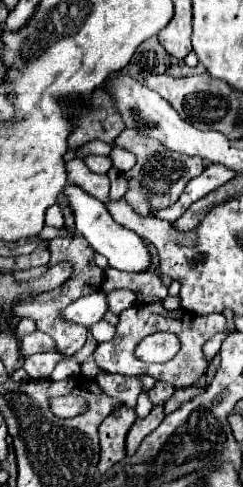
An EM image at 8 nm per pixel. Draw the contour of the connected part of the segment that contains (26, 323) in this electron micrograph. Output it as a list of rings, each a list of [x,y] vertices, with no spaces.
[[[22,319],[22,321],[18,323],[16,336],[19,346],[20,340],[24,337],[24,335],[30,335],[32,331],[36,331],[36,321],[32,321],[32,319]]]

